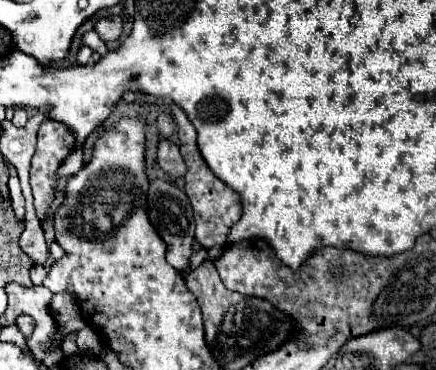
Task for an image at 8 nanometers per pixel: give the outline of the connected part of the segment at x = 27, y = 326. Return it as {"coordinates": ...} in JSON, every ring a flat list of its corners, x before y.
{"coordinates":[[20,315,18,321,16,321,16,327,20,329,20,333,22,333,24,337,30,337,32,331,34,331,34,319,32,319,30,315]]}

